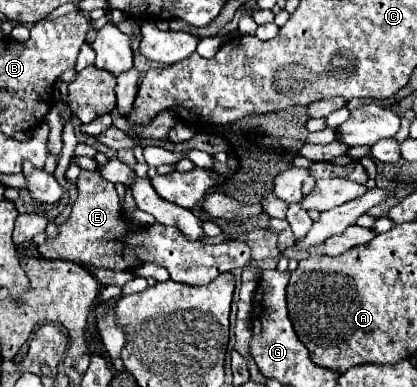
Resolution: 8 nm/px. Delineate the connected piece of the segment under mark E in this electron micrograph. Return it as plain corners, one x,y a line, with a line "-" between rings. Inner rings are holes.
81,171
77,179
79,199
71,207
69,219
59,225
59,237
47,239
39,253
45,259
63,259
85,267
103,267
113,271
135,271
145,263
165,267
173,281
187,285
207,285
225,271
245,269
251,263
247,243
225,241
211,245
203,241
185,241
181,233
161,223
139,225
123,215
115,185
101,177
99,171

